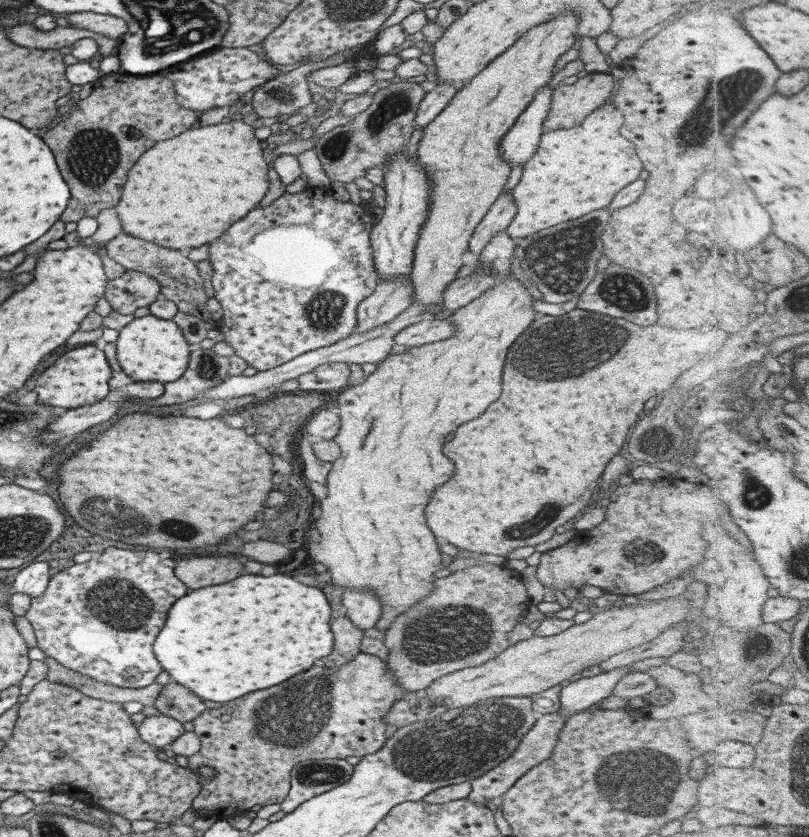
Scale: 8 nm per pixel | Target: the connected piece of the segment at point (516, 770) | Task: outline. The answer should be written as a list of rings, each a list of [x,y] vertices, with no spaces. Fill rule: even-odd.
[[[557,712],[552,714],[536,715],[533,726],[529,728],[522,737],[515,751],[497,766],[491,767],[491,770],[481,776],[470,780],[470,791],[466,796],[471,802],[484,804],[485,800],[499,800],[499,797],[532,766],[540,764],[551,756],[555,747],[558,734],[563,729],[564,718],[561,718]]]

